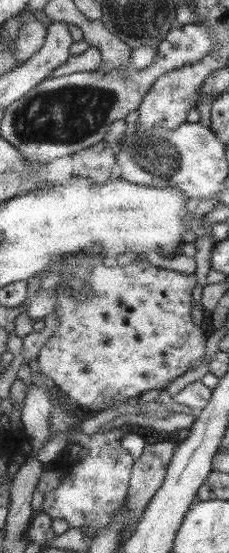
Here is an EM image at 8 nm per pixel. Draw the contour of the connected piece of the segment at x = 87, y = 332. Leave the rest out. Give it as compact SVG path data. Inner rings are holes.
M106 254L69 255L51 262L47 274L41 280L38 293L47 290L57 291L61 303L62 326L49 340L39 357L42 373L56 382L56 389L66 393L86 412L94 413L108 408L108 402L126 402L145 392L159 390L167 382L187 374L193 362L207 358L205 330L194 319L192 290L199 286L196 274L187 276L183 272L166 270L160 264L155 265L149 259L115 268L105 266Z

